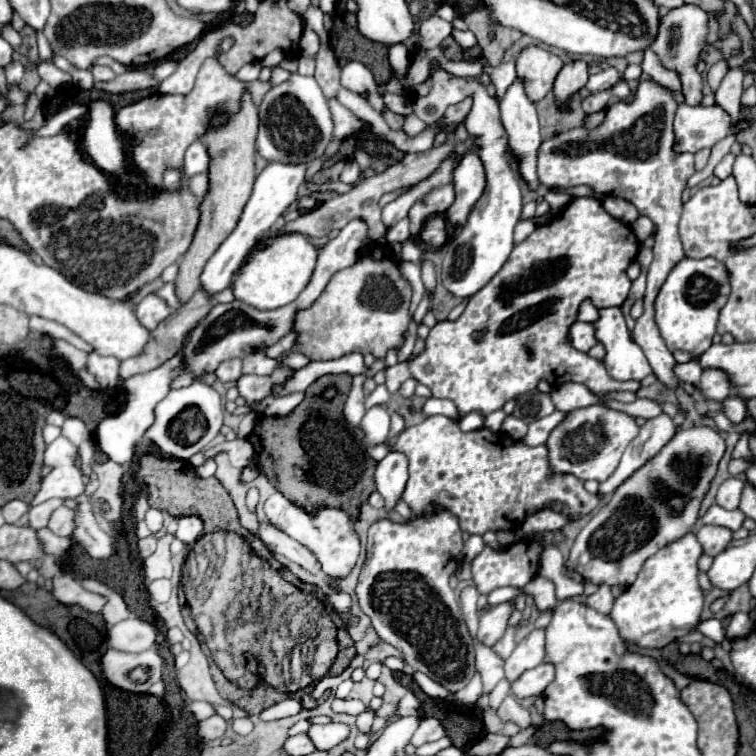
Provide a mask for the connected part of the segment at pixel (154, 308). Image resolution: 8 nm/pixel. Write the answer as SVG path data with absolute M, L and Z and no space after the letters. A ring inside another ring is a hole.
M157 294L145 296L145 298L137 304L137 308L135 308L137 320L139 320L147 330L157 328L157 324L163 322L169 314L171 314L171 308L169 308L167 302L165 302L161 296L157 296Z

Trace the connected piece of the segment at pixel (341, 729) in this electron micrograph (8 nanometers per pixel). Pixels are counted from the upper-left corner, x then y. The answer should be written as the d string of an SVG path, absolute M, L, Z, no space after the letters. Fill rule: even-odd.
M313 724L307 734L317 750L329 750L347 738L349 728L345 724Z

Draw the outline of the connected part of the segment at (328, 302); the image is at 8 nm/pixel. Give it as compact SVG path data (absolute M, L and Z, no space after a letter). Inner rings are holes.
M371 250L361 252L353 266L331 276L313 306L297 310L291 328L297 332L295 348L309 360L331 360L351 352L371 352L375 358L383 358L389 348L401 344L403 332L409 328L411 294L411 284L393 258L385 254L377 260Z

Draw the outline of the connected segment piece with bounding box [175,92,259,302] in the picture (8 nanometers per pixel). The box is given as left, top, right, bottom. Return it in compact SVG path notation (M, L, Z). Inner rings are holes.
M245 92L241 96L239 112L219 112L209 110L209 120L205 132L199 136L199 142L205 144L209 154L209 190L205 198L199 202L199 224L193 234L193 242L189 250L179 260L179 274L175 280L177 296L181 302L187 302L199 290L199 274L205 262L213 256L215 248L233 232L243 206L247 204L253 184L255 184L255 138L259 128L257 106L251 100L251 94Z

